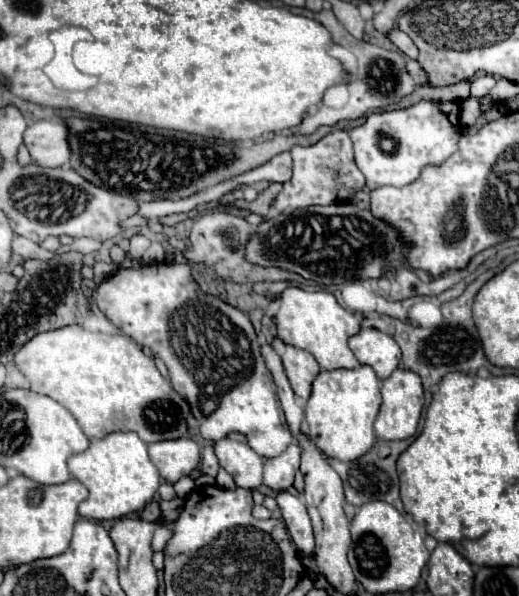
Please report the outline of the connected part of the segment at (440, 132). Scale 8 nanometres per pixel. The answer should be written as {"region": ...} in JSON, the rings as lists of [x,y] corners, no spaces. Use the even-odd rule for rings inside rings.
{"region":[[[420,101],[408,109],[376,113],[366,119],[364,125],[350,129],[350,137],[354,143],[356,165],[366,178],[366,186],[370,191],[378,187],[406,187],[414,179],[418,179],[422,167],[430,163],[444,163],[458,149],[460,127],[454,125],[448,115],[442,111],[440,103]],[[378,135],[392,137],[396,147],[392,153],[384,153],[378,145]]]}

